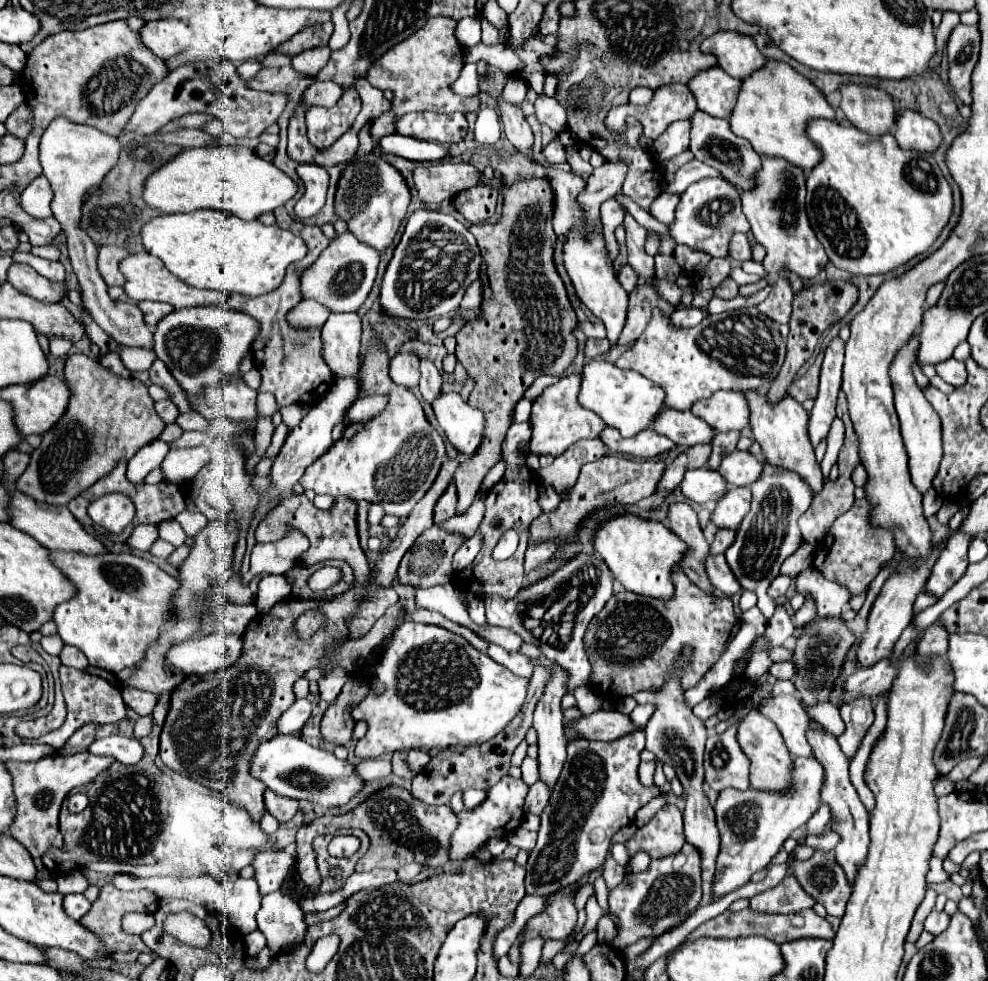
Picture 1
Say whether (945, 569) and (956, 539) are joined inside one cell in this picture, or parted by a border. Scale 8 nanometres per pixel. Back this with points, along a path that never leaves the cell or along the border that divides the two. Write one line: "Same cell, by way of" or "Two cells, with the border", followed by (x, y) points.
Same cell, by way of (946, 563)

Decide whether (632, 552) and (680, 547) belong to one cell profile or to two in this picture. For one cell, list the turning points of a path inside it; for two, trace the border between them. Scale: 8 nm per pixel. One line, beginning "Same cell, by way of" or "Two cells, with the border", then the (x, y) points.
Same cell, by way of (656, 549)

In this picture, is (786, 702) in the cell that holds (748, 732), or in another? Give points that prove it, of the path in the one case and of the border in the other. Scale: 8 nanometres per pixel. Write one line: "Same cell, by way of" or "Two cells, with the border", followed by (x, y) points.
Two cells, with the border (760, 711), (766, 718), (769, 718), (776, 724), (784, 739), (784, 744), (792, 756)

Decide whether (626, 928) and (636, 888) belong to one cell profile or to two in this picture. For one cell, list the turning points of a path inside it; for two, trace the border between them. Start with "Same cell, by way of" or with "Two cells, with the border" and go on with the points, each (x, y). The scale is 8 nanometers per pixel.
Same cell, by way of (627, 908)

